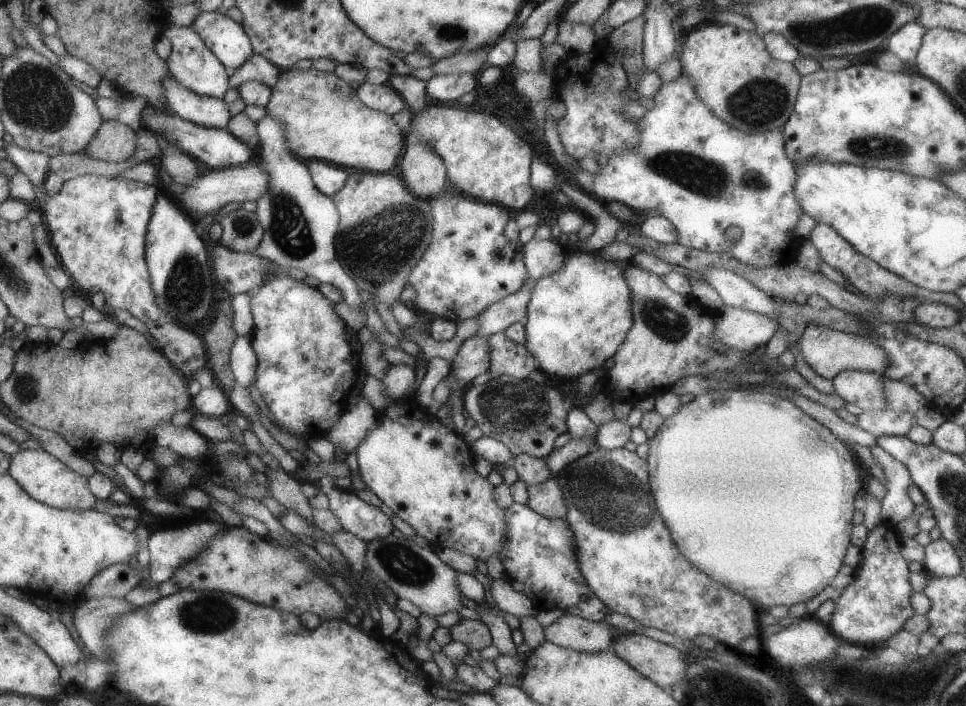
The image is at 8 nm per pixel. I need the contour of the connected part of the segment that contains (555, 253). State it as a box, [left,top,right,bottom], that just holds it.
[522,239,564,278]

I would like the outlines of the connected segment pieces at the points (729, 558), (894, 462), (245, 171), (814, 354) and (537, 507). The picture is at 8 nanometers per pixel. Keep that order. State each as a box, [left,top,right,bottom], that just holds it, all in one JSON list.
[[648,389,864,611],[869,445,914,527],[181,164,267,218],[796,323,888,380],[526,477,566,519]]

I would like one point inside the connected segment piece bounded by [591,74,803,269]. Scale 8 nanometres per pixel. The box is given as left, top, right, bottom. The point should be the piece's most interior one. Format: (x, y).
(703, 176)

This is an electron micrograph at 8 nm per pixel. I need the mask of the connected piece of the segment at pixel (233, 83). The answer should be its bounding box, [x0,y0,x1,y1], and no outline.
[228,53,281,89]

